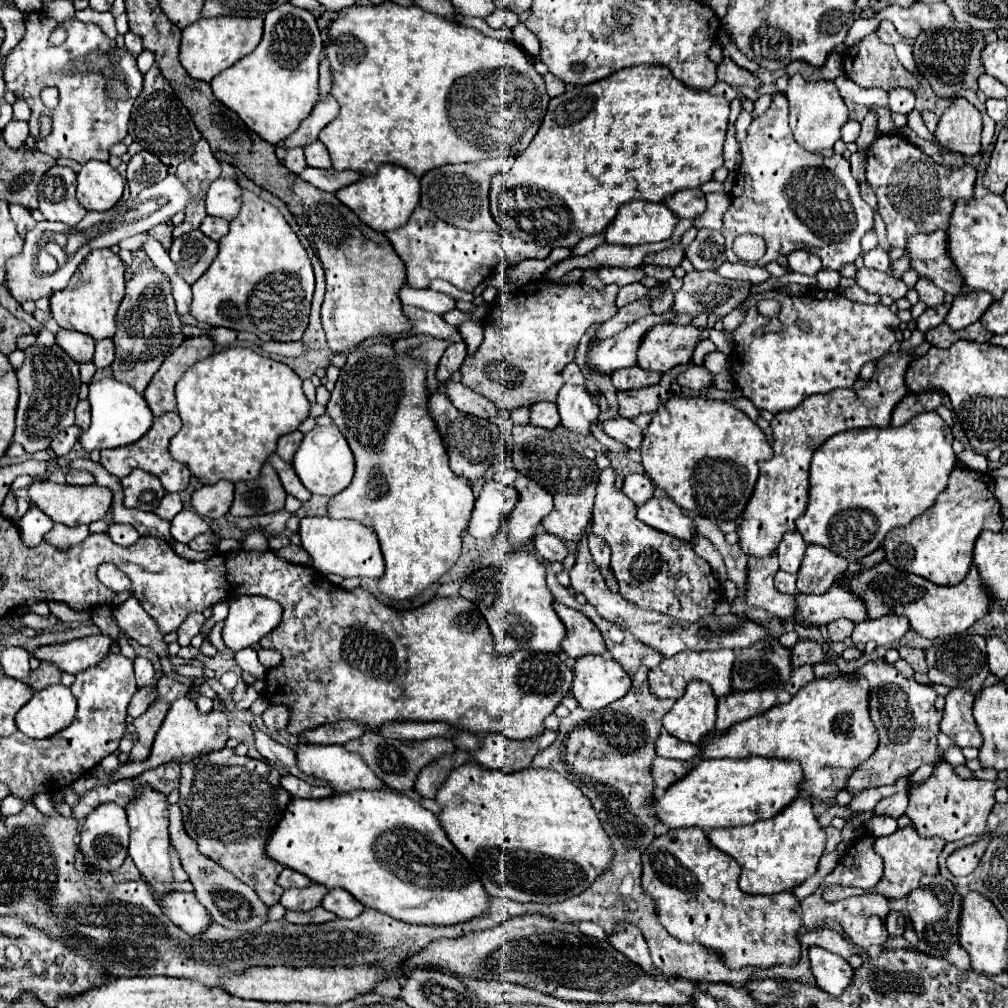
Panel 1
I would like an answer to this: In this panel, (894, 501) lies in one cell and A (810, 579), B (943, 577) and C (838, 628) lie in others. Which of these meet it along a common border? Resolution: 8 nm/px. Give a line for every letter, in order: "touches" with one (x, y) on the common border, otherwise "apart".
A: touches (831, 551)
B: touches (924, 511)
C: apart

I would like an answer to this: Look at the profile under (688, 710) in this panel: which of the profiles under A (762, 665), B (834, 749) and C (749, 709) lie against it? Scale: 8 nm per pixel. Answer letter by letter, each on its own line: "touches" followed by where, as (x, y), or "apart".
A: apart
B: touches (706, 737)
C: touches (716, 715)

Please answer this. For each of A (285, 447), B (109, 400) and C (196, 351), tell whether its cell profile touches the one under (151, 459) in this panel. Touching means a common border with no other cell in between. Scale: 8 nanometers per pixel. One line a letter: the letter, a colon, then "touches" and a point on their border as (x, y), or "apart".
A: apart
B: touches (134, 441)
C: touches (165, 412)

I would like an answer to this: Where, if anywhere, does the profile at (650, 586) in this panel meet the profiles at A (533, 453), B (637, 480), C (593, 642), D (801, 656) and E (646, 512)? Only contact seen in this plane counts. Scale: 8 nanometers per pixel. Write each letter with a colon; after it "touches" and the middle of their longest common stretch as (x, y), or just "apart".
A: touches (595, 494)
B: touches (628, 498)
C: apart
D: apart
E: touches (659, 529)

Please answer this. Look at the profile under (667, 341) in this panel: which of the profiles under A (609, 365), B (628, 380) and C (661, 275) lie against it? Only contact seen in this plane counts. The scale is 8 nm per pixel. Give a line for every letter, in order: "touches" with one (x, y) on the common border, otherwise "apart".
A: touches (644, 335)
B: touches (648, 369)
C: apart

